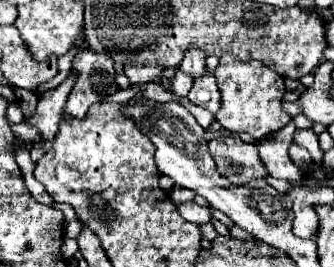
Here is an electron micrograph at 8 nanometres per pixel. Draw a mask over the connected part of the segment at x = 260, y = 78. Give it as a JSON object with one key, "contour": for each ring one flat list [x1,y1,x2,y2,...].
{"contour":[[225,55,219,59,215,79,221,91,221,109,217,113,221,127,233,133,245,131,255,139,263,139,291,121,291,117,281,109,281,101,285,93,283,77,279,77,279,73,275,73,273,69,265,67,261,61,243,63,235,57]]}

